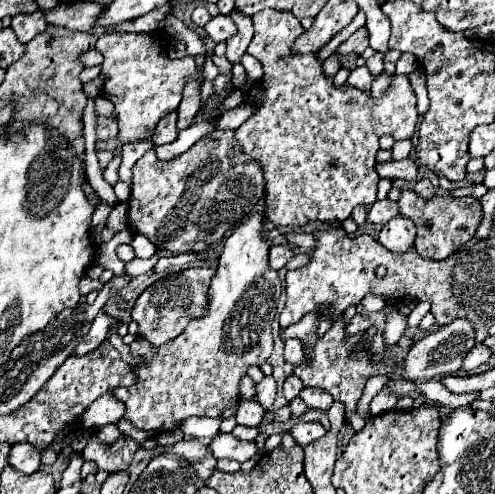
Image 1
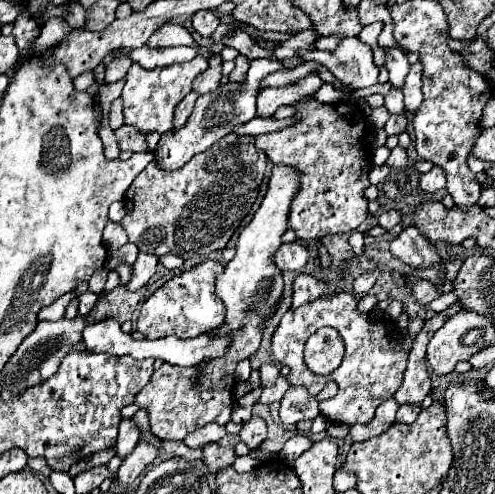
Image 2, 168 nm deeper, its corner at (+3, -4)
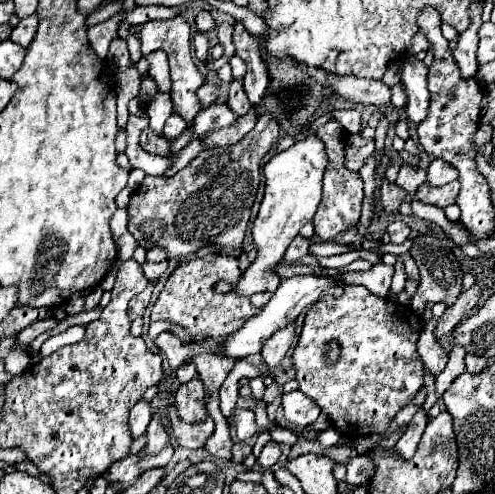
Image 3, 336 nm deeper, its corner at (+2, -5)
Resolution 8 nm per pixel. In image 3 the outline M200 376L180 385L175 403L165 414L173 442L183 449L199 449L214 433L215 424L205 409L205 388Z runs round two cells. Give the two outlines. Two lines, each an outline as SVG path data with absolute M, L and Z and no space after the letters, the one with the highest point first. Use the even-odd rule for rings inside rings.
M200 376L180 385L175 395L175 407L178 418L190 425L197 425L209 419L208 410L205 409L205 388Z
M173 405L165 414L173 442L183 449L199 449L205 446L207 439L214 433L215 424L209 417L205 422L190 425L181 421L177 415L177 407Z

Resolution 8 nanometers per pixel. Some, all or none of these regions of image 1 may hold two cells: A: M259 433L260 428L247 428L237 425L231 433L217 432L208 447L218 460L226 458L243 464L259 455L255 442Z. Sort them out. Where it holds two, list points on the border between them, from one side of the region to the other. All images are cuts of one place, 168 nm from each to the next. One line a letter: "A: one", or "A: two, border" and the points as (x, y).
A: two, border (230, 434), (240, 440), (254, 441)

